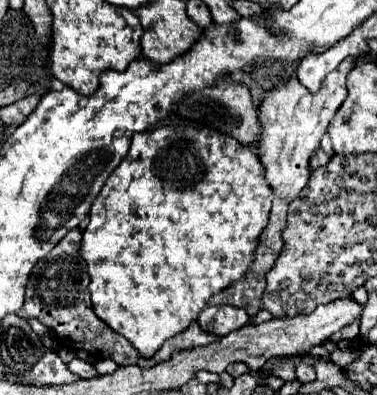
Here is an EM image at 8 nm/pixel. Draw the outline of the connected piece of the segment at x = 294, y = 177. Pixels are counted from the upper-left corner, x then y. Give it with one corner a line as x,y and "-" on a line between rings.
346,58
344,64
340,64
332,74
328,74
316,94
312,94
308,88
300,86
296,76
290,76
288,80
282,80
276,88
268,90
258,114
262,120
262,140
258,146
260,162
266,168
266,180
270,182
274,190
274,204
270,212
270,222
266,230
260,236
260,246
256,250
256,262
252,270
238,282
232,283
229,287
214,296
210,304
232,304
236,308
244,308
250,318
256,316
256,312
262,310
262,294
266,288
266,272
274,266
284,242
282,242
282,230
286,226
286,214
288,204
304,190
310,178
310,156
320,146
322,136
326,134
336,110
342,106
346,98
346,76
356,66
356,58

